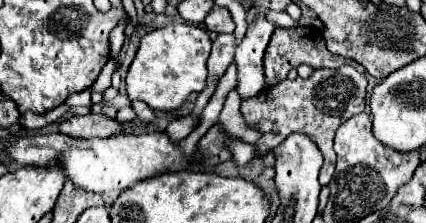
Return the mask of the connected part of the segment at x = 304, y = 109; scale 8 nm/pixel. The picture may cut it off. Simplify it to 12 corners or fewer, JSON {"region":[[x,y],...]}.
{"region":[[352,66],[314,70],[242,102],[264,132],[260,156],[292,132],[336,166],[338,126],[366,106],[366,76]]}

